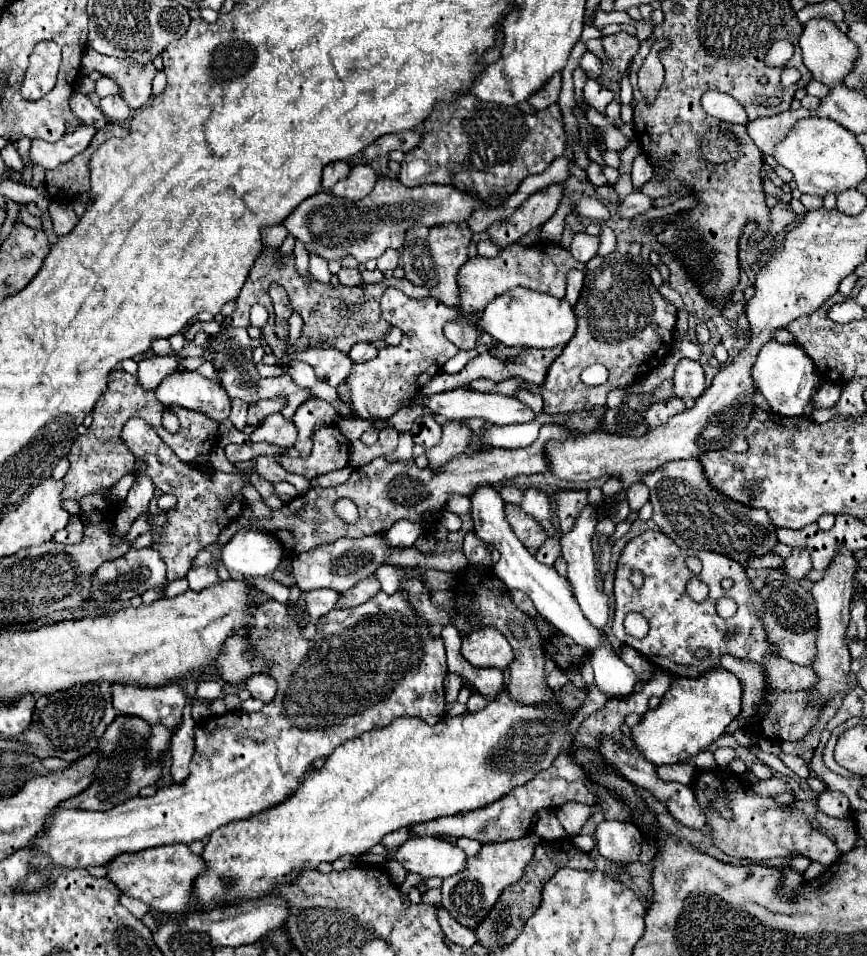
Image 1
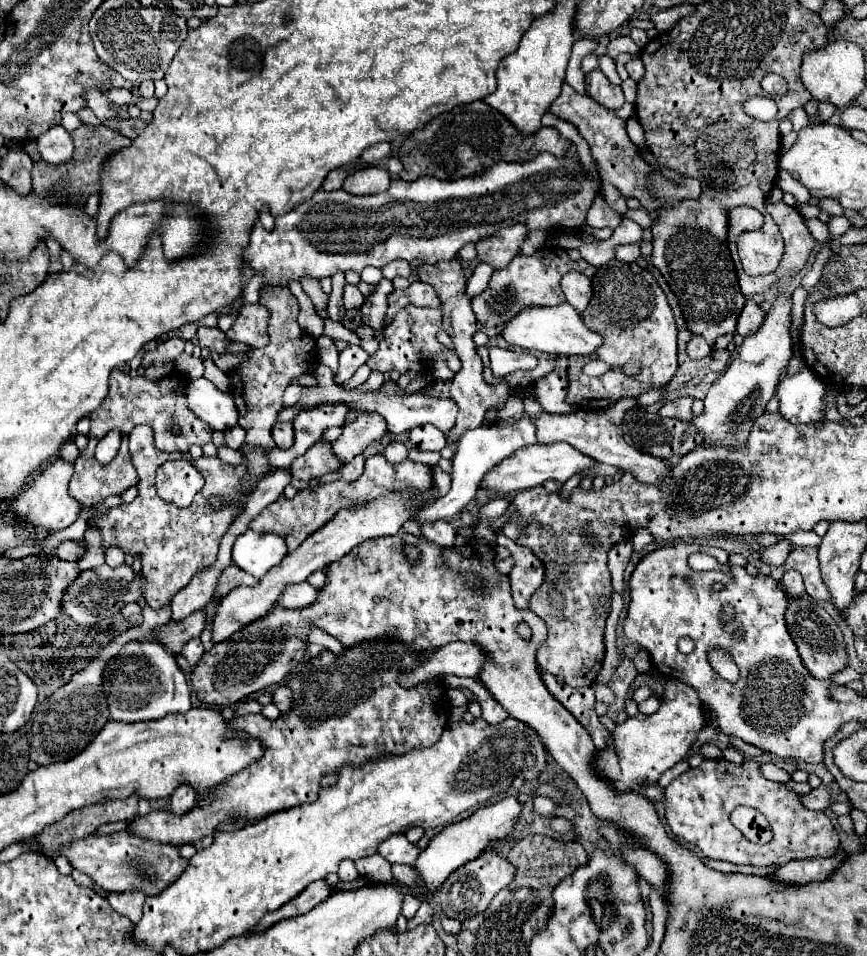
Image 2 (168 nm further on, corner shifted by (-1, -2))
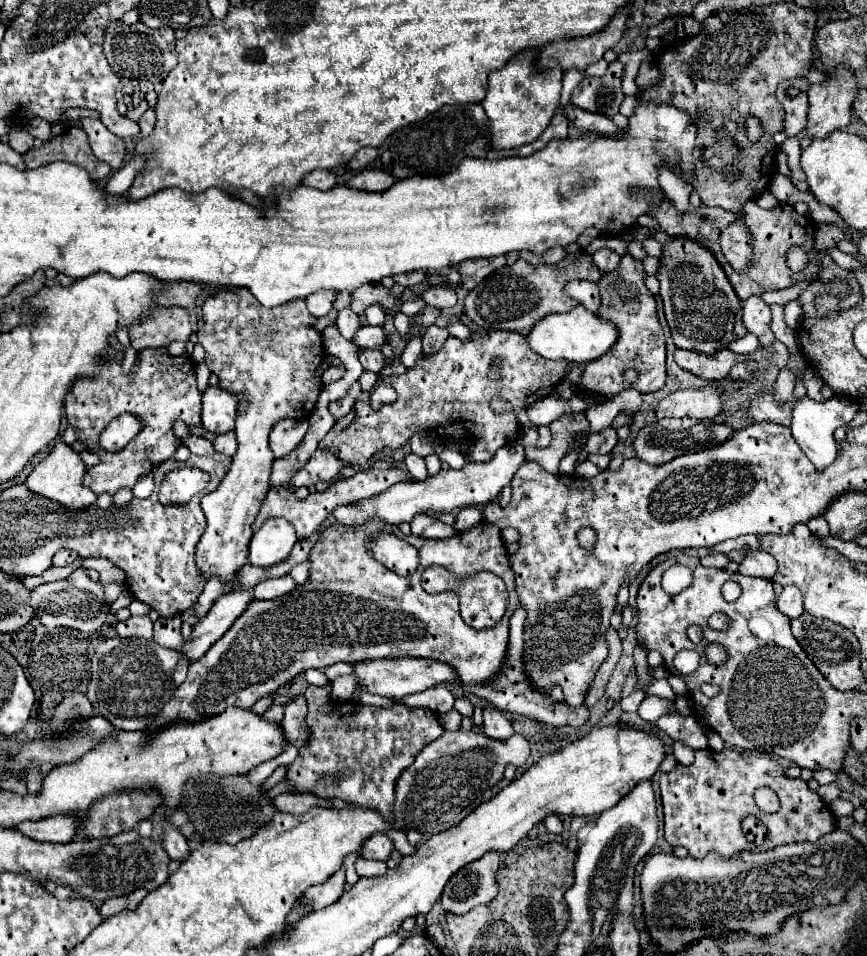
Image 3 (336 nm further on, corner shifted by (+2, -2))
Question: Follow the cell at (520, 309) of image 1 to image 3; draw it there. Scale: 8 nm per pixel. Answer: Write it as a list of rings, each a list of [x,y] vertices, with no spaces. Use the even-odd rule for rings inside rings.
[[[576,306],[574,310],[562,312],[562,314],[548,314],[544,316],[544,320],[538,320],[526,334],[528,346],[536,354],[550,360],[568,360],[576,364],[584,364],[600,358],[604,352],[610,350],[616,338],[618,338],[618,330],[612,326],[612,322],[600,320],[596,314],[588,312],[584,306]]]

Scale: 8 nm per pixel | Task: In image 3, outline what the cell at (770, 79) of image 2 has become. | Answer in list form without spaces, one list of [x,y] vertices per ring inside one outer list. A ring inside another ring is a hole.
[[[792,78],[784,80],[776,88],[776,96],[780,104],[786,110],[786,120],[784,120],[784,132],[788,136],[796,136],[806,128],[808,120],[808,90],[810,82],[806,78]]]

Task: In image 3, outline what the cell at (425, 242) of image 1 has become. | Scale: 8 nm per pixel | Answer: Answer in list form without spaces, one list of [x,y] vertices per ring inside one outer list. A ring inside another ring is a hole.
[[[432,325],[425,332],[422,345],[425,355],[432,355],[438,352],[447,338],[450,336],[446,328]]]

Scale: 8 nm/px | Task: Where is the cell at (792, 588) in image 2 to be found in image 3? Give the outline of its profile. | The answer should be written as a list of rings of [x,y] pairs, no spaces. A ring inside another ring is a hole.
[[[786,586],[778,598],[778,608],[782,614],[786,614],[788,618],[798,618],[804,612],[804,604],[802,604],[802,596],[798,592],[796,586]]]

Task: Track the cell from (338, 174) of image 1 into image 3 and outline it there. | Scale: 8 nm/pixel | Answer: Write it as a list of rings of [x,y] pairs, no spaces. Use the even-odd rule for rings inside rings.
[[[316,170],[316,172],[310,172],[308,176],[304,176],[302,184],[316,188],[316,190],[330,190],[336,186],[336,176],[328,170]]]

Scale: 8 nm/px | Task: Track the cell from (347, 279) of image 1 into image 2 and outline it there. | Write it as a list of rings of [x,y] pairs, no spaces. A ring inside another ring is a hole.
[[[351,284],[345,286],[345,296],[343,298],[345,298],[345,308],[361,308],[361,304],[365,302],[359,288],[351,286]]]

